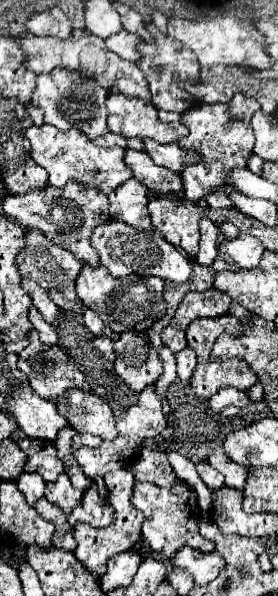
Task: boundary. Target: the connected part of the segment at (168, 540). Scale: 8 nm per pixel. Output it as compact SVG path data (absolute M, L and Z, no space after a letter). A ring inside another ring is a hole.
M136 482L134 484L134 496L132 506L144 514L142 522L142 536L148 542L152 552L164 554L164 558L172 558L180 548L190 546L194 550L200 550L204 554L214 552L214 542L206 540L198 534L198 500L196 492L188 482L176 482L174 486L156 486L150 482Z

